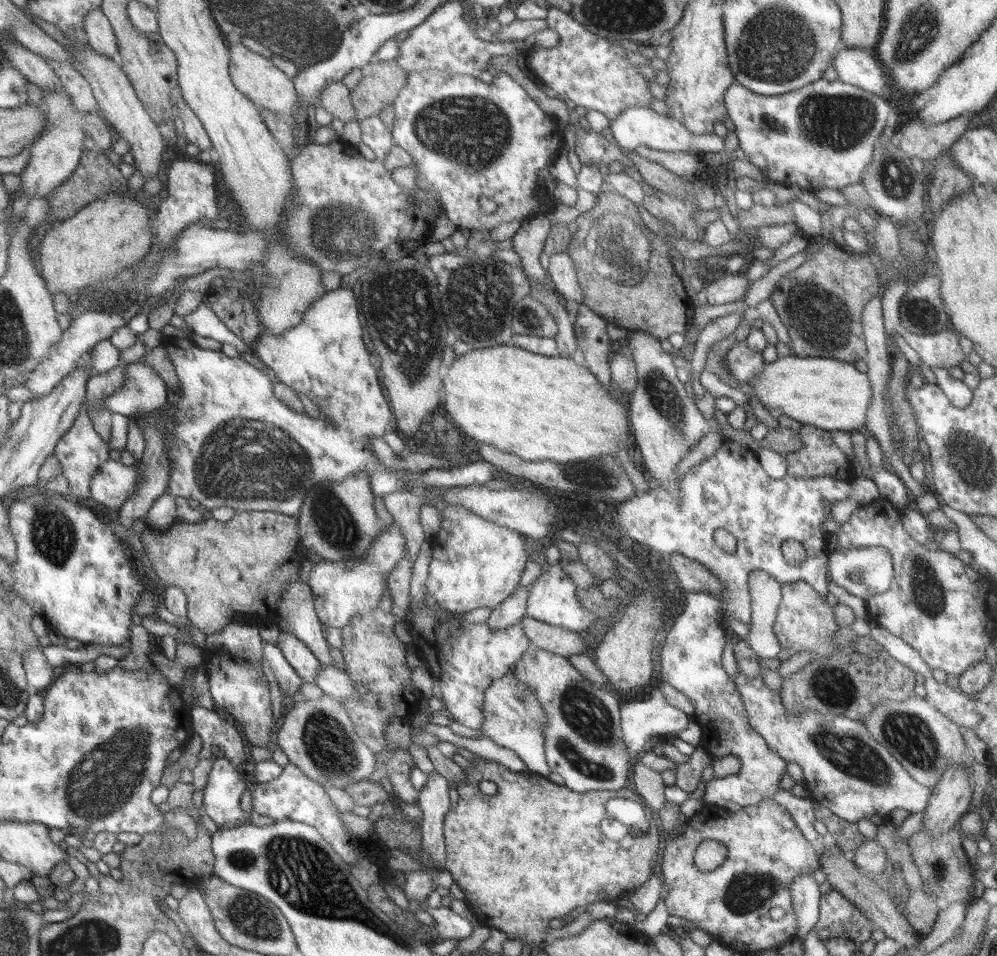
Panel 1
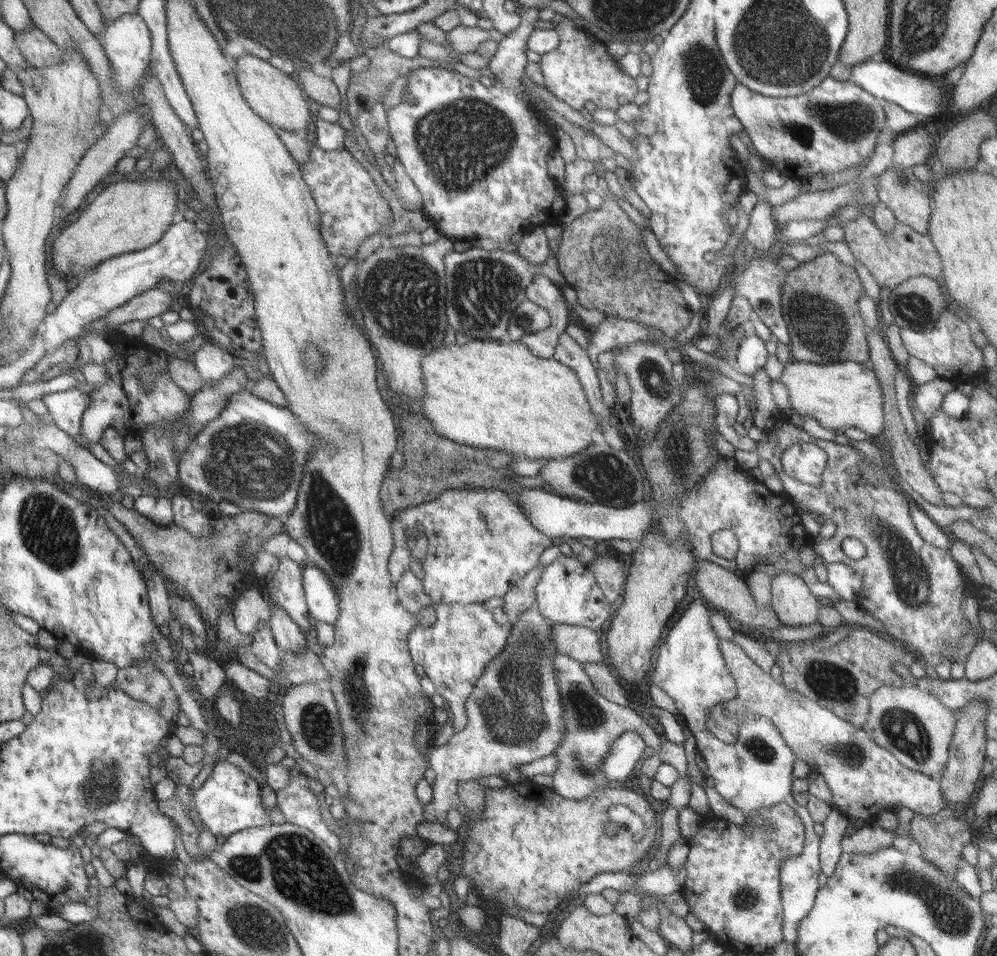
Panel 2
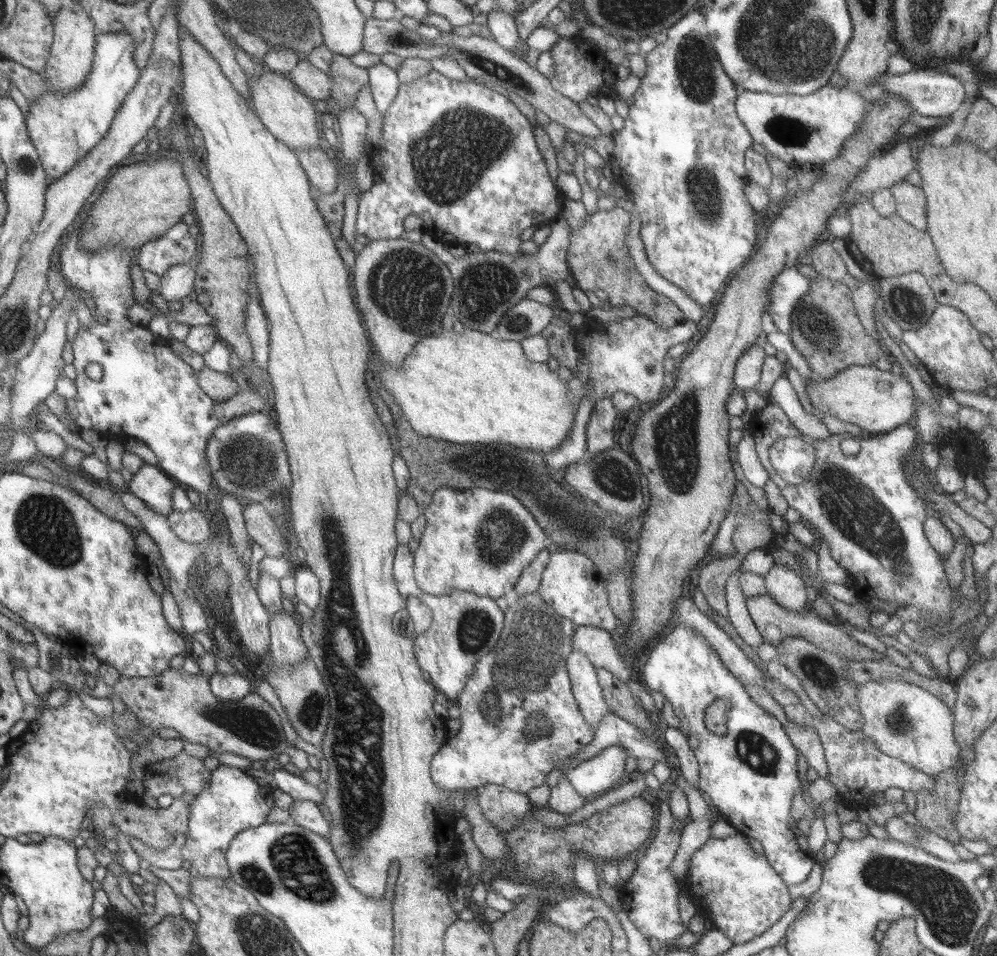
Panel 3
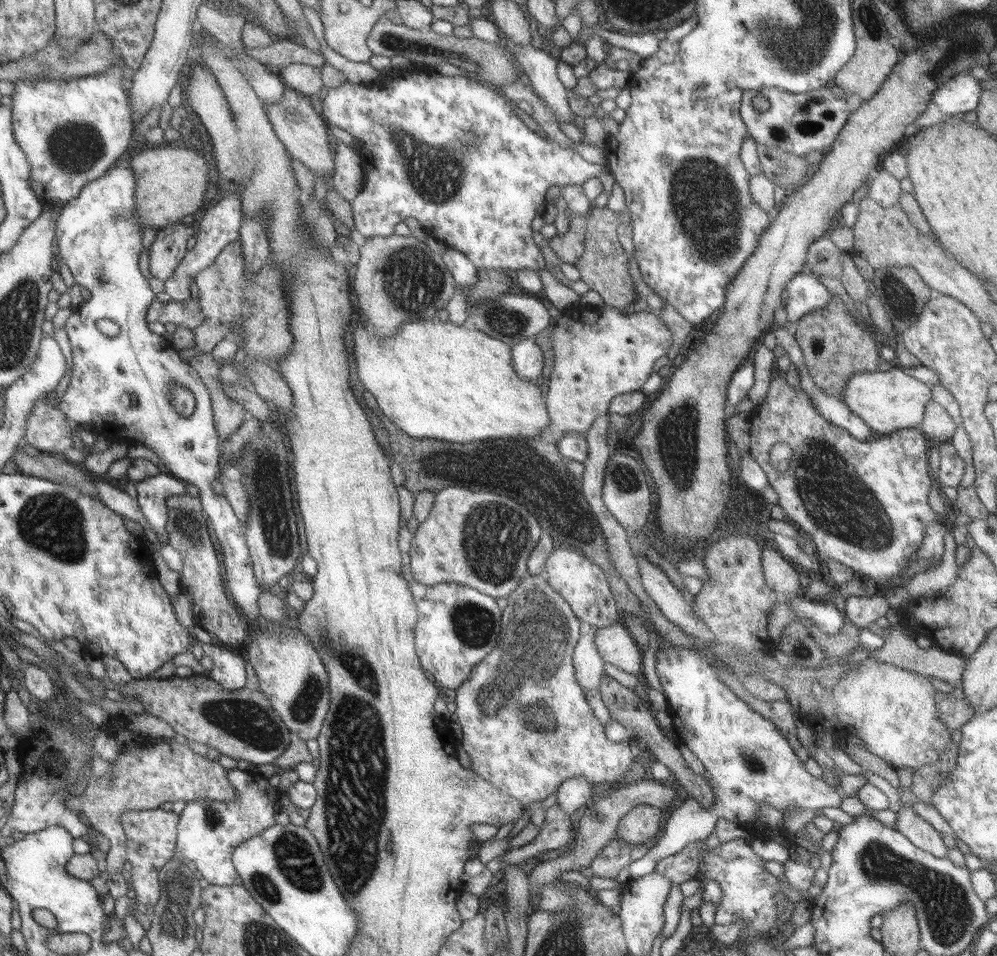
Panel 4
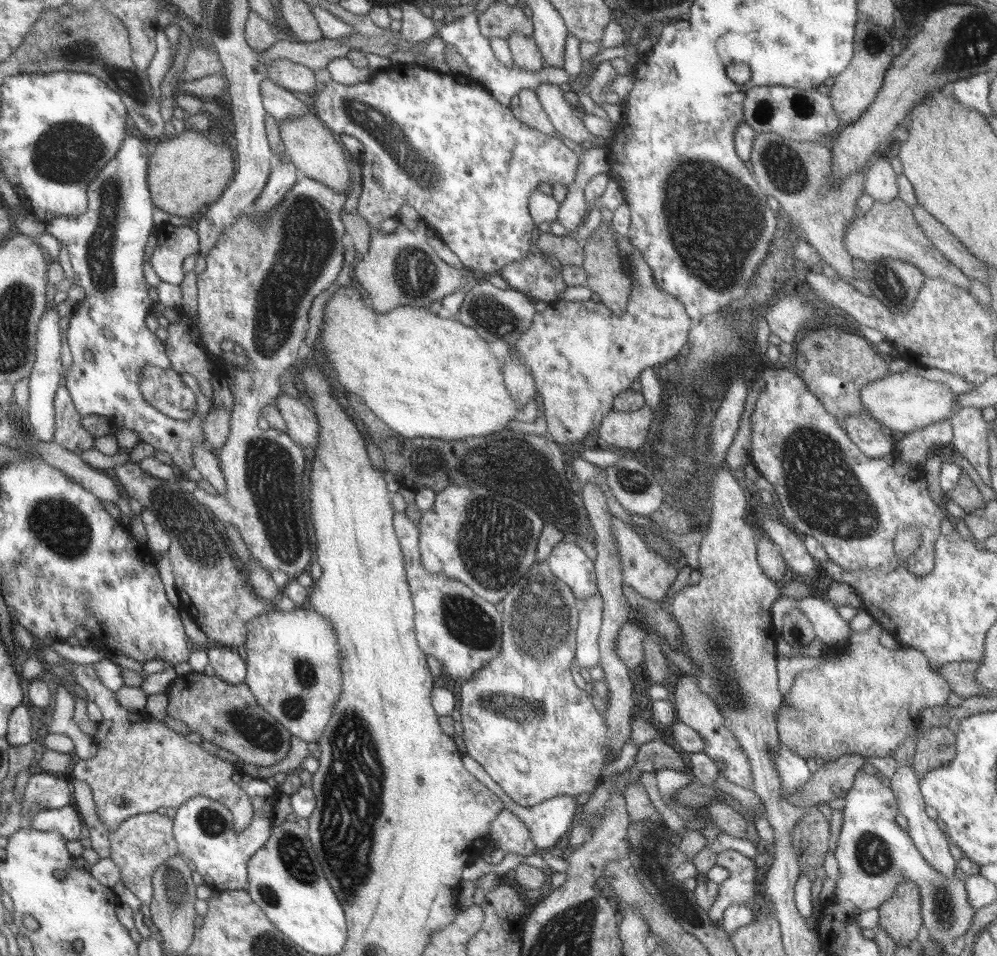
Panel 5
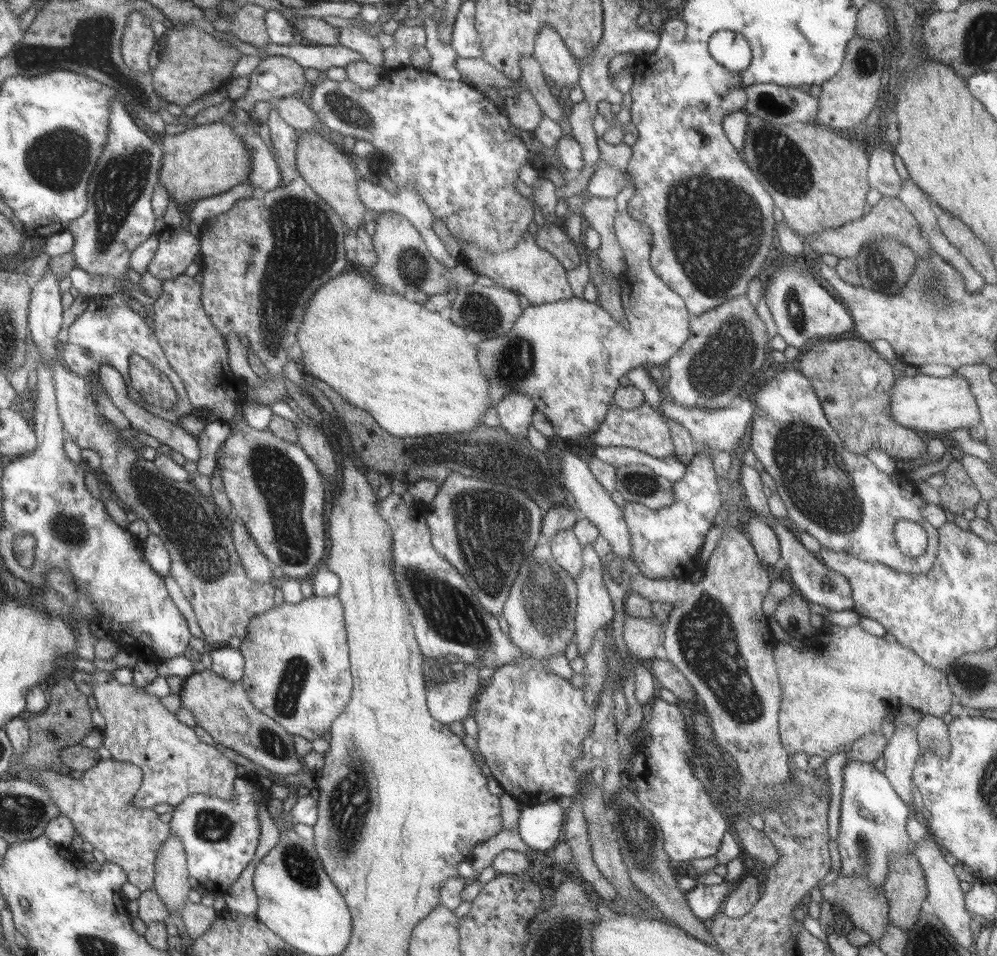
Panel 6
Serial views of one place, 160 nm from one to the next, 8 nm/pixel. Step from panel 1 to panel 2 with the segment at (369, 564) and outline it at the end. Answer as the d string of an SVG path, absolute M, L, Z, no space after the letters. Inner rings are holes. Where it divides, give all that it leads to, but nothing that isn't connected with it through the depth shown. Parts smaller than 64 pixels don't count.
M315 566L304 567L303 588L309 613L318 622L335 624L339 615L339 599L336 598L336 590L329 576Z

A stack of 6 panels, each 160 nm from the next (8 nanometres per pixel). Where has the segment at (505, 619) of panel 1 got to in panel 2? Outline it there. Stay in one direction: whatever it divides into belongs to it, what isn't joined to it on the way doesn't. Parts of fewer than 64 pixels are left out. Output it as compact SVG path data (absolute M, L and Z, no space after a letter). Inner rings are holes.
M541 564L534 567L523 579L517 580L515 587L504 595L504 612L520 614L535 607L536 586L543 571Z

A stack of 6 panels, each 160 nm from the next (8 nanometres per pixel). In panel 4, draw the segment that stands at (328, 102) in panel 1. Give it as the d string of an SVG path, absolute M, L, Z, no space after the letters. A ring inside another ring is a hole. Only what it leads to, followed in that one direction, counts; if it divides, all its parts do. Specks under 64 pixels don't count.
M289 64L276 71L286 87L298 89L312 97L325 91L321 79L321 67L305 64Z

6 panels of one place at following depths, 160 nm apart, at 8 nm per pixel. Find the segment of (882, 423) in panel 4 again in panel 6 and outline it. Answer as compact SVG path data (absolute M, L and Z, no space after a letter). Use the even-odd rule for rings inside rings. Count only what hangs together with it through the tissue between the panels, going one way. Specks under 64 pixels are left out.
M922 373L917 376L899 374L889 396L889 415L900 426L919 431L923 435L927 432L947 433L961 428L969 429L981 420L978 405L971 392L968 381L955 374L946 378Z

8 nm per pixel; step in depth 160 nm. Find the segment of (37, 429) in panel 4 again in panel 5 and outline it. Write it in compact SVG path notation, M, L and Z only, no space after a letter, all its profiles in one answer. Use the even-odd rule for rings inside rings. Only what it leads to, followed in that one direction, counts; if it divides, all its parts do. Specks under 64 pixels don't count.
M62 383L54 395L55 429L53 442L68 451L81 455L82 450L92 448L94 438L84 428L80 428L80 413L76 410L71 393Z

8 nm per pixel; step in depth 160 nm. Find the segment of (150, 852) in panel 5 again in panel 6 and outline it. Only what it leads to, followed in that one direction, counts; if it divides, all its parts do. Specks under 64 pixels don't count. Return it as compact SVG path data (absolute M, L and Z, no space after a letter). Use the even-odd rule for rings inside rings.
M111 758L102 759L92 768L85 770L80 780L74 780L71 775L64 773L23 768L22 764L18 765L22 770L16 773L15 777L30 780L30 782L40 785L40 788L44 788L44 792L50 796L50 800L58 806L58 814L66 816L72 822L72 826L76 828L76 834L80 835L84 842L90 843L94 849L102 852L106 856L107 862L122 867L124 872L128 873L129 881L137 886L141 892L152 888L152 884L154 884L154 860L156 860L162 843L170 837L170 830L168 830L168 824L162 822L153 809L136 808L132 804L136 792L139 792L140 784L143 784L144 772L139 765L118 762Z

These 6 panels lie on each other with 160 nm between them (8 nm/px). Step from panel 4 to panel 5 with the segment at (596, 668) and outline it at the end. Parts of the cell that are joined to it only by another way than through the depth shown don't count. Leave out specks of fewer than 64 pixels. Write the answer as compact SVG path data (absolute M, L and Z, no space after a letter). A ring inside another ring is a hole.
M600 592L581 600L579 648L576 651L578 668L592 668L601 662L599 634L603 620L603 598Z

